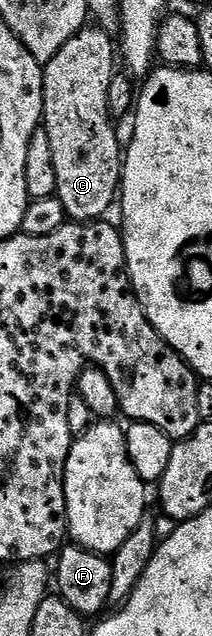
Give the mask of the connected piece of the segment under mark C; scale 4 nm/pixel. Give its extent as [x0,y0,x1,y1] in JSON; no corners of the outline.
[42,26,123,222]

